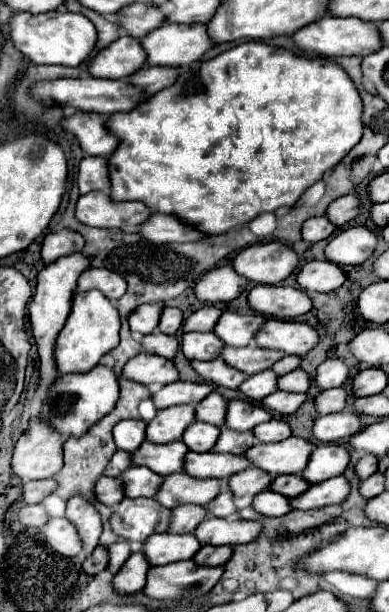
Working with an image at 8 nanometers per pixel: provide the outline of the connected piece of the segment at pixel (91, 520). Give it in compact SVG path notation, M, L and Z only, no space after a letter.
M72 497L68 501L66 519L78 529L84 551L92 553L96 549L100 533L102 533L102 521L100 521L100 515L94 509L94 505L90 501L84 501L84 497Z

